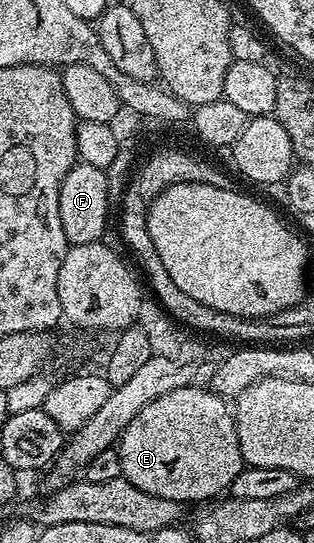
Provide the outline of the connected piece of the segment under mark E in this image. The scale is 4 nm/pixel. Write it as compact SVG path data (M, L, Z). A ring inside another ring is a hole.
M191 383L152 399L118 438L122 476L148 495L187 503L206 503L229 490L244 462L231 406L213 389Z

